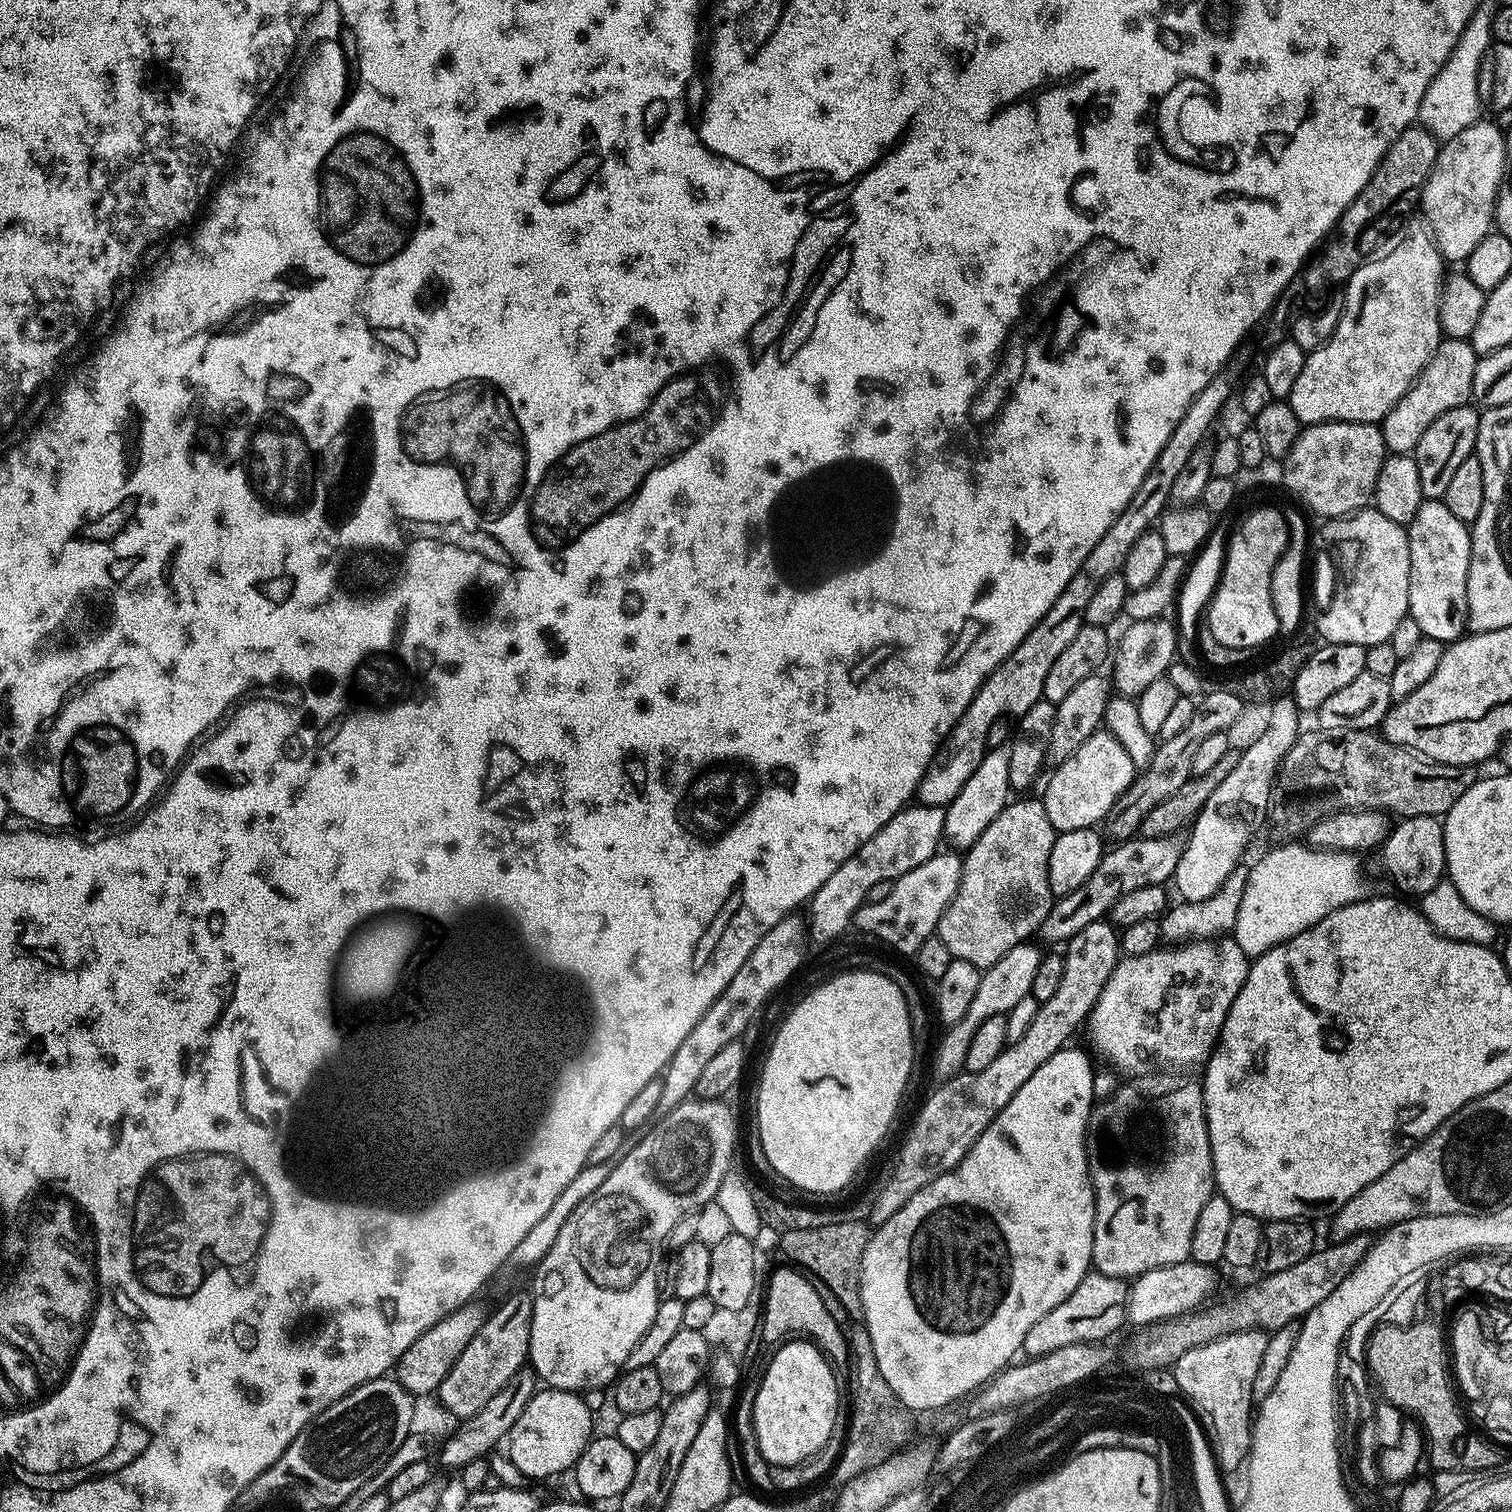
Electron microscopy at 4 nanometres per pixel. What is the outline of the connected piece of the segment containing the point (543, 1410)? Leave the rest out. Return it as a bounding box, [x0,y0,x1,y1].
[506,1387,593,1481]

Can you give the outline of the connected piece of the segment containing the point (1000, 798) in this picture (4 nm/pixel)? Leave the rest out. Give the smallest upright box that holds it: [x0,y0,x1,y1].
[944,743,1011,850]

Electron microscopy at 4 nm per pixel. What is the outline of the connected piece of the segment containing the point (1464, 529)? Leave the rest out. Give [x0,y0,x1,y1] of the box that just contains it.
[1407,500,1472,642]

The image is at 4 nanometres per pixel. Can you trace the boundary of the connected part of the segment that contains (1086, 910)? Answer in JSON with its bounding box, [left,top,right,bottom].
[1043,836,1182,942]

